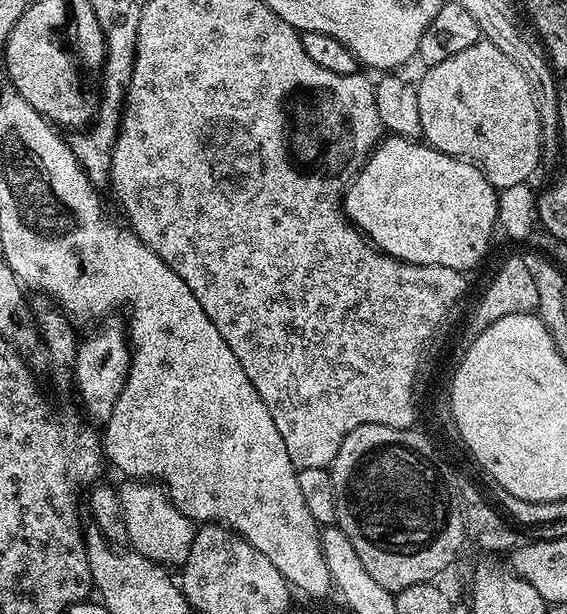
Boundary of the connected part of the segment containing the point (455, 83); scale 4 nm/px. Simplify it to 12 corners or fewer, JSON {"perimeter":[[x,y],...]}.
{"perimeter":[[480,41],[423,72],[421,138],[495,189],[533,180],[542,118]]}

